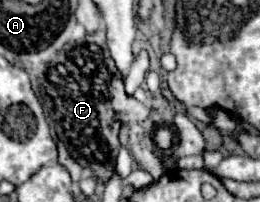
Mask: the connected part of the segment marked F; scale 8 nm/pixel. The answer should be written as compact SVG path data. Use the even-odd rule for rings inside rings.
M103 30L93 36L85 36L81 44L65 44L45 72L45 92L53 100L51 118L55 120L57 138L65 144L77 164L93 170L93 178L99 184L107 184L107 180L111 180L115 172L115 160L121 150L121 120L111 106L109 82L113 74L105 62L103 48L99 44L105 44Z

